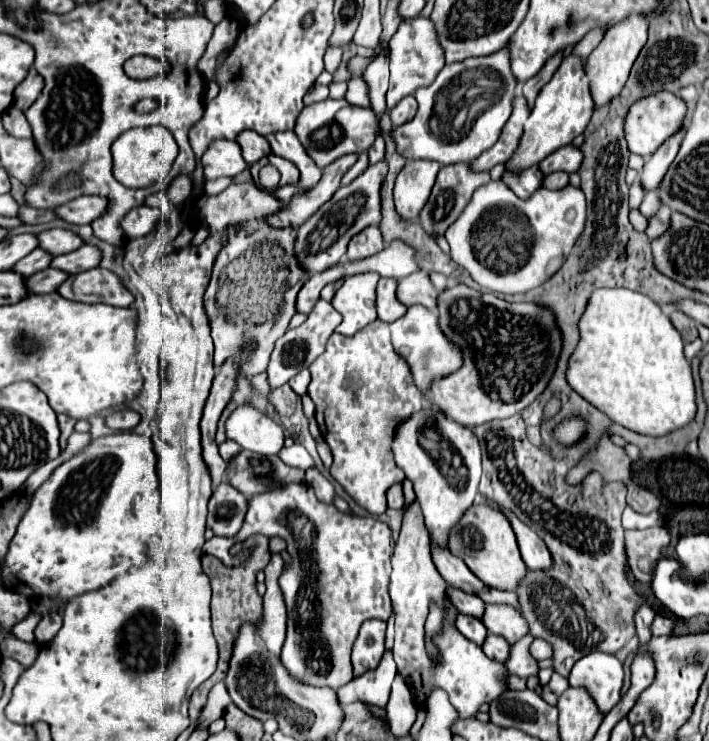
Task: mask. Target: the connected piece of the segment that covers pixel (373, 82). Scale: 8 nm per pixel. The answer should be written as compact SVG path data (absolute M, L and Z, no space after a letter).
M384 46L384 50L380 52L380 56L370 62L362 74L366 86L368 86L368 98L370 98L370 108L374 110L376 118L380 120L388 108L386 108L386 90L388 90L388 76L386 76L386 50L388 46Z

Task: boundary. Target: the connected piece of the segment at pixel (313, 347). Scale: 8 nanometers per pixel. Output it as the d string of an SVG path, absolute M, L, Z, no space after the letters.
M318 300L318 304L314 306L314 310L308 314L308 320L298 326L288 330L276 344L274 344L274 352L270 356L266 374L268 374L268 384L270 388L280 388L282 384L286 384L292 376L296 376L300 370L308 368L324 350L326 350L326 342L330 338L330 334L334 332L334 328L340 324L340 314L334 310L334 306L330 302Z

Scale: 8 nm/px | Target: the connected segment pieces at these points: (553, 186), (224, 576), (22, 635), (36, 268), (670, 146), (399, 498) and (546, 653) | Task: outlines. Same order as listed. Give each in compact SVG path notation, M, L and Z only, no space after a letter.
M552 172L542 180L542 186L548 190L560 190L568 186L568 174L566 172Z
M252 536L246 540L244 548L250 548L250 558L248 562L240 564L240 566L224 566L216 556L208 556L204 554L202 556L202 568L204 568L204 574L210 578L210 584L212 584L212 604L210 604L210 612L212 612L212 632L214 632L214 638L218 642L218 668L216 672L204 682L200 684L192 696L190 696L190 720L196 722L202 708L204 708L204 702L206 702L206 696L210 692L210 688L216 684L216 682L222 682L224 676L226 676L226 668L228 668L228 658L230 658L230 648L232 648L232 640L238 632L238 628L244 624L244 622L252 622L252 624L258 624L258 620L262 618L262 598L258 596L256 592L256 572L262 570L268 562L270 562L270 550L268 550L268 538L266 536Z
M36 610L30 612L30 616L26 616L22 622L18 622L13 628L13 634L20 640L24 640L30 643L36 643L34 636L34 629L36 624L40 622L40 614Z
M34 248L28 256L24 256L18 264L14 264L12 272L20 274L20 276L30 276L34 272L40 272L44 268L48 268L52 256L46 256L46 252L42 252L42 248Z
M686 114L684 118L684 126L672 134L644 164L642 168L642 174L640 174L640 182L646 190L656 190L658 184L662 182L662 176L666 174L666 168L672 164L672 160L676 158L678 154L678 148L680 148L680 142L684 138L684 132L686 132L686 126L690 122L690 114Z
M394 484L386 492L388 508L402 508L404 506L404 496L402 496L402 484Z
M536 638L536 640L530 644L530 654L532 654L536 660L550 658L550 644L546 644L546 640Z

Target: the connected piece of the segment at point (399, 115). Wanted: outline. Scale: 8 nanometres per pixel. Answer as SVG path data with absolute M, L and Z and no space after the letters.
M414 96L402 98L402 100L390 110L392 124L394 124L394 126L402 126L402 124L410 122L410 120L416 116L416 110L418 110L418 104L416 104Z

